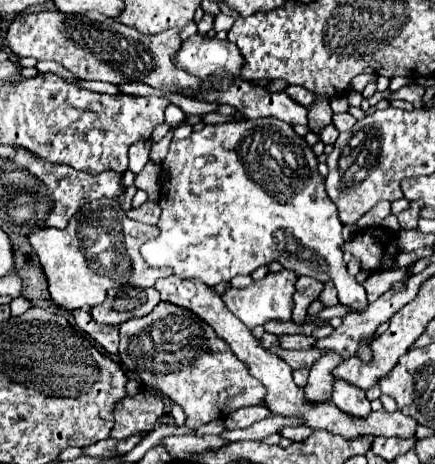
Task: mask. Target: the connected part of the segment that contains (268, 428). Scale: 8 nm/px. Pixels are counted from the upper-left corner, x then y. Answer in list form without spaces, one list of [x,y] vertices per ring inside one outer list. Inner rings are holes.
[[[268,416],[256,424],[252,424],[250,428],[244,430],[234,430],[234,432],[222,432],[222,436],[226,436],[226,440],[230,442],[240,442],[240,440],[264,440],[266,436],[278,432],[284,426],[302,426],[300,420],[290,420],[290,418],[282,418],[282,416]]]

